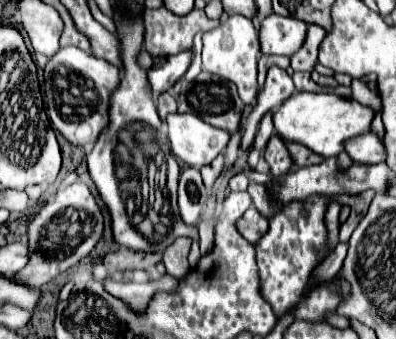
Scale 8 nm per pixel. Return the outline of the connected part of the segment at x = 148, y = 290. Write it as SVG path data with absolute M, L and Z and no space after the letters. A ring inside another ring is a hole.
M169 274L151 282L119 282L111 278L101 278L101 282L111 296L123 300L135 314L143 314L157 292L175 292L179 284L179 280Z

